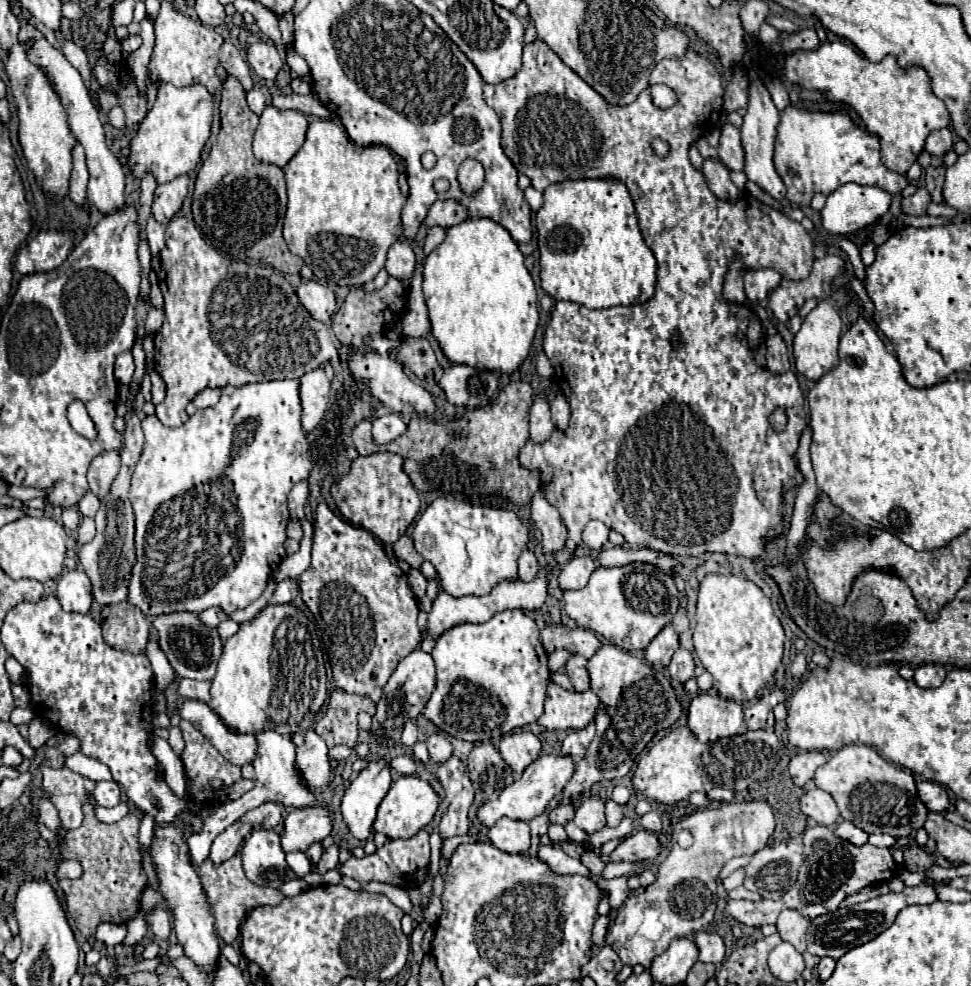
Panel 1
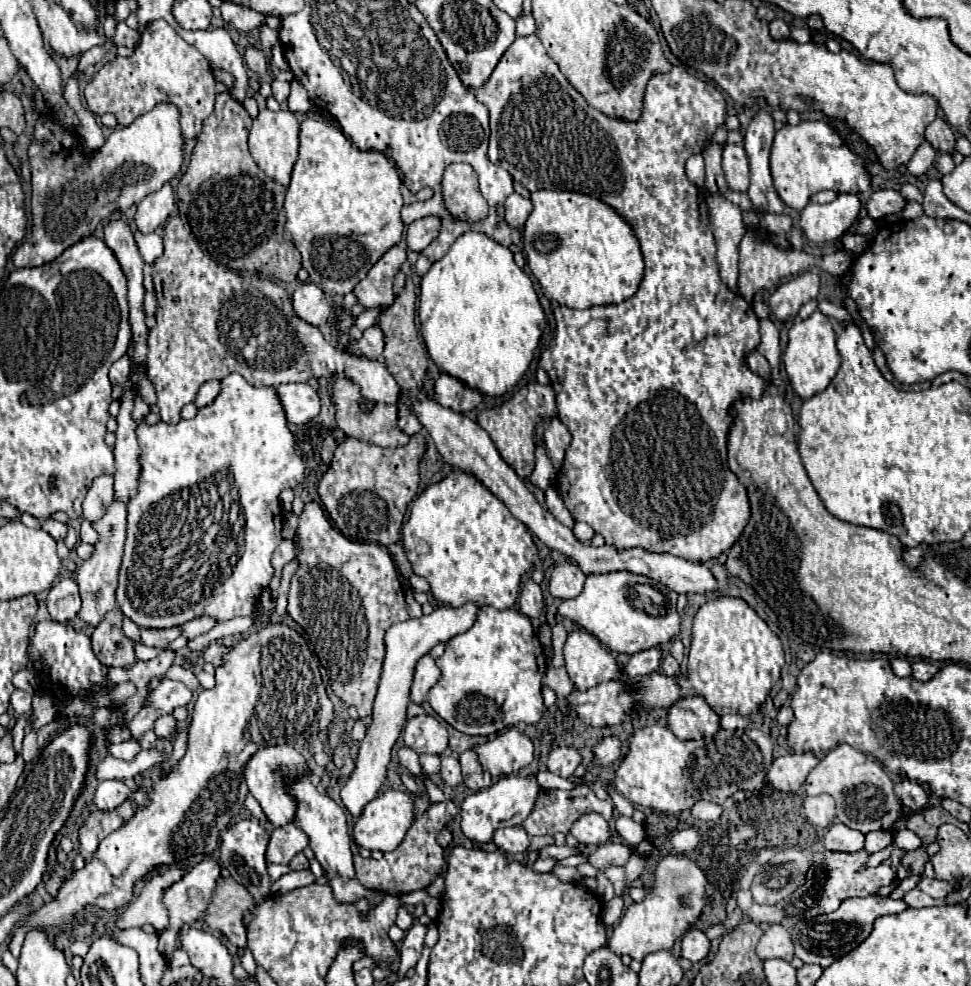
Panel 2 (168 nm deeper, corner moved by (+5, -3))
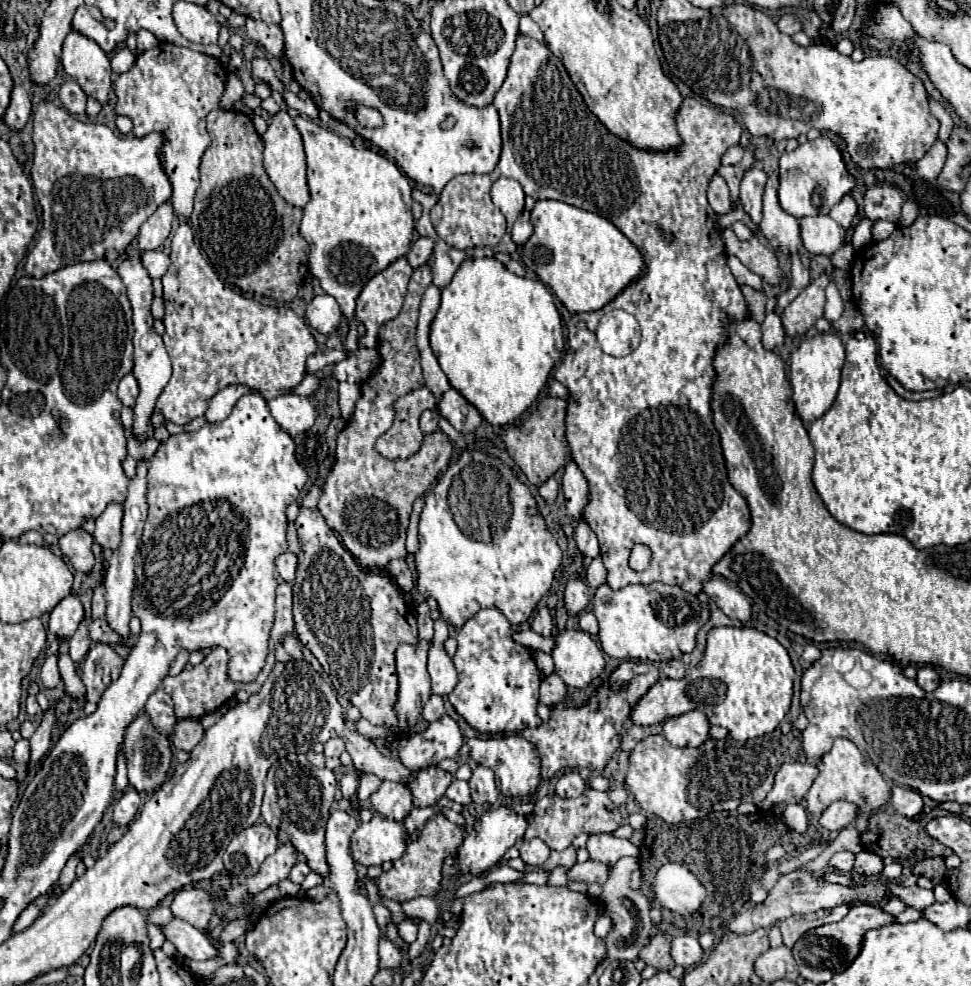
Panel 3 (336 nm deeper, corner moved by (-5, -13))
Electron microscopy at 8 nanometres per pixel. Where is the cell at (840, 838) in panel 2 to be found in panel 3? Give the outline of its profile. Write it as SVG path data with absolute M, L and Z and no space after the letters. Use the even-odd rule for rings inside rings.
M840 851L840 853L836 853L836 855L828 861L828 865L834 867L834 869L838 869L838 871L842 871L842 873L850 873L850 871L852 871L852 865L854 865L854 853L850 853L850 851Z

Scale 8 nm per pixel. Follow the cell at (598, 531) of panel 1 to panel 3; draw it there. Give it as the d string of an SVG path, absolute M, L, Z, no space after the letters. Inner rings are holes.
M580 521L580 523L576 525L576 535L574 535L574 539L576 539L576 545L578 545L578 549L580 549L580 553L582 553L584 557L594 559L594 557L600 555L598 539L596 539L596 535L592 533L592 529L588 527L586 521Z

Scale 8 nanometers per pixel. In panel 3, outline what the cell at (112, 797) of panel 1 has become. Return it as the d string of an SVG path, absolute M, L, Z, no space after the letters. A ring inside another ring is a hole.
M132 787L126 789L122 799L114 803L114 823L120 827L128 827L136 819L140 805L142 805L142 797L138 795L138 791Z

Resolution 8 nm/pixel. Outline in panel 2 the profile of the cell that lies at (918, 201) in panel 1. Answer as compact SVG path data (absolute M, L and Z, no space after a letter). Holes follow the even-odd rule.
M882 189L870 195L870 201L866 203L868 217L882 219L884 215L898 215L906 207L906 199L894 191L894 189Z

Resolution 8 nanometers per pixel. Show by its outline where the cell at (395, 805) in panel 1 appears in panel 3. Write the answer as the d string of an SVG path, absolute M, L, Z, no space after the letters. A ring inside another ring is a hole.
M374 815L368 823L360 823L360 827L352 833L350 855L364 867L382 865L386 861L400 859L406 845L408 837L402 823Z

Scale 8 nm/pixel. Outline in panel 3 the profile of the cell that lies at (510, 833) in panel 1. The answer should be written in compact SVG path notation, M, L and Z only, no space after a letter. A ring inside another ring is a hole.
M530 839L530 841L522 841L518 845L518 851L520 851L520 857L526 865L540 867L550 857L552 849L542 839Z

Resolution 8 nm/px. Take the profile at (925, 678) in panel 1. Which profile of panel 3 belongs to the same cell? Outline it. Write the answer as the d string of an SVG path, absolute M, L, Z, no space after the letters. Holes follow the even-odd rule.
M920 667L920 669L918 669L916 683L918 683L924 691L932 691L932 689L936 689L936 685L940 685L940 675L938 675L936 669L932 669L932 667Z

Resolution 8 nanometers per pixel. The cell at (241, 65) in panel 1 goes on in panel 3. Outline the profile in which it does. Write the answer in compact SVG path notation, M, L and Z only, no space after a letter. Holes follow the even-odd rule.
M230 73L228 75L228 81L226 81L226 91L222 93L220 97L220 109L232 109L232 105L244 95L244 87L238 79L236 73Z

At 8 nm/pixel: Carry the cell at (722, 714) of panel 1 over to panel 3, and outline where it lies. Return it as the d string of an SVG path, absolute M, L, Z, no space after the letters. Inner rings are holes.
M698 709L670 717L662 723L662 733L674 747L700 747L710 737L710 723Z

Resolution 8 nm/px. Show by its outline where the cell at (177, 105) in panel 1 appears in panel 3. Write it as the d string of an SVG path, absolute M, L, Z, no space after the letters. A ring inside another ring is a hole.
M38 103L34 111L34 161L30 169L32 185L42 205L42 231L34 249L26 257L26 273L30 277L44 277L66 265L80 261L94 261L106 255L106 249L116 249L120 257L132 239L138 235L140 225L172 195L172 185L160 165L158 149L162 145L160 133L150 133L144 139L126 137L122 139L106 125L82 123L72 117L66 109L54 103Z

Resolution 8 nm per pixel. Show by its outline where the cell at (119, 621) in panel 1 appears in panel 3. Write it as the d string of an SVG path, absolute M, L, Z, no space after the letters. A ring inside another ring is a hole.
M92 643L82 665L82 683L86 687L86 701L98 703L104 689L116 681L124 659L106 643Z

